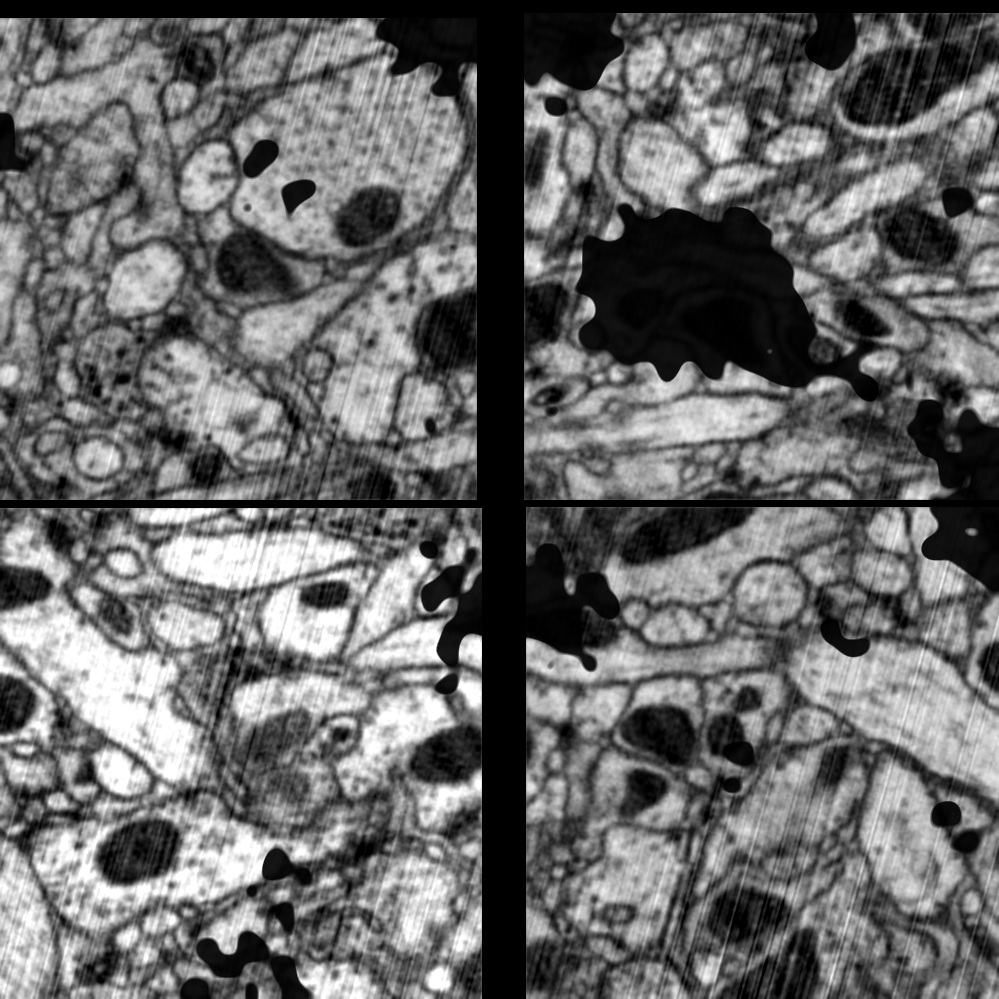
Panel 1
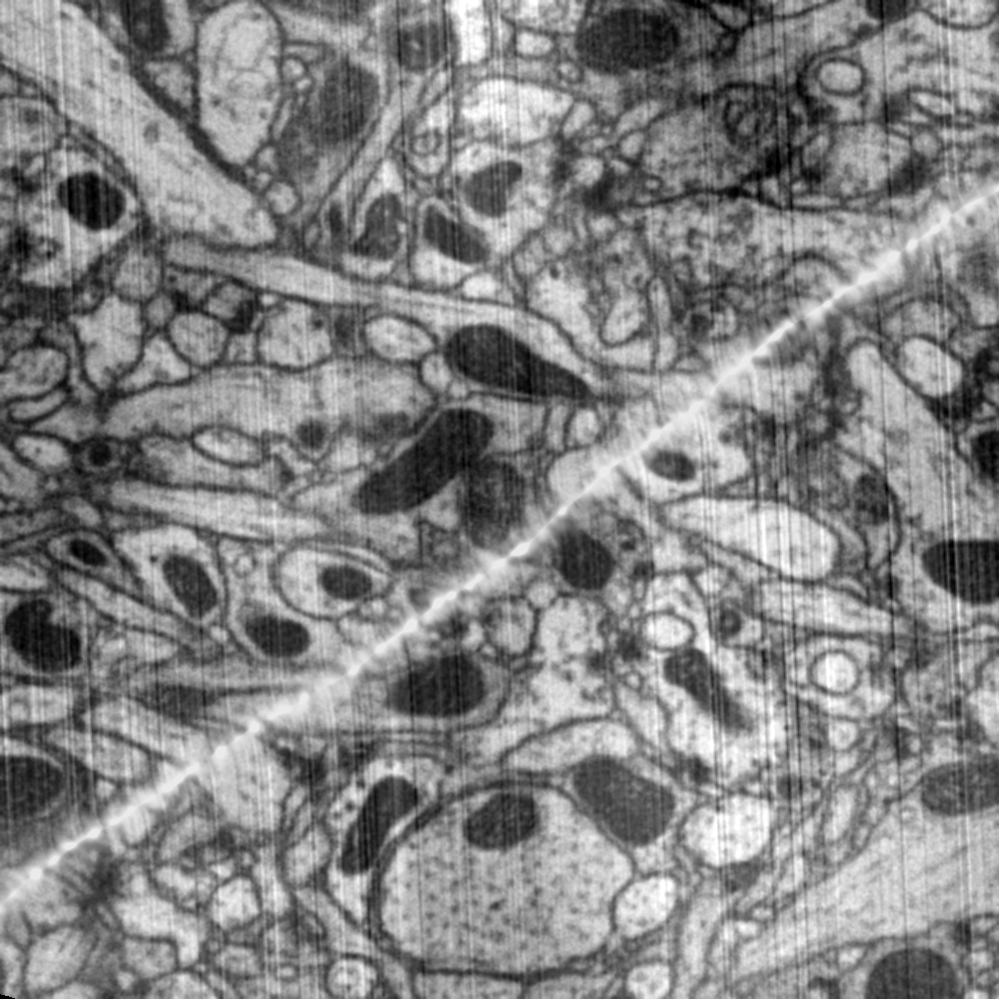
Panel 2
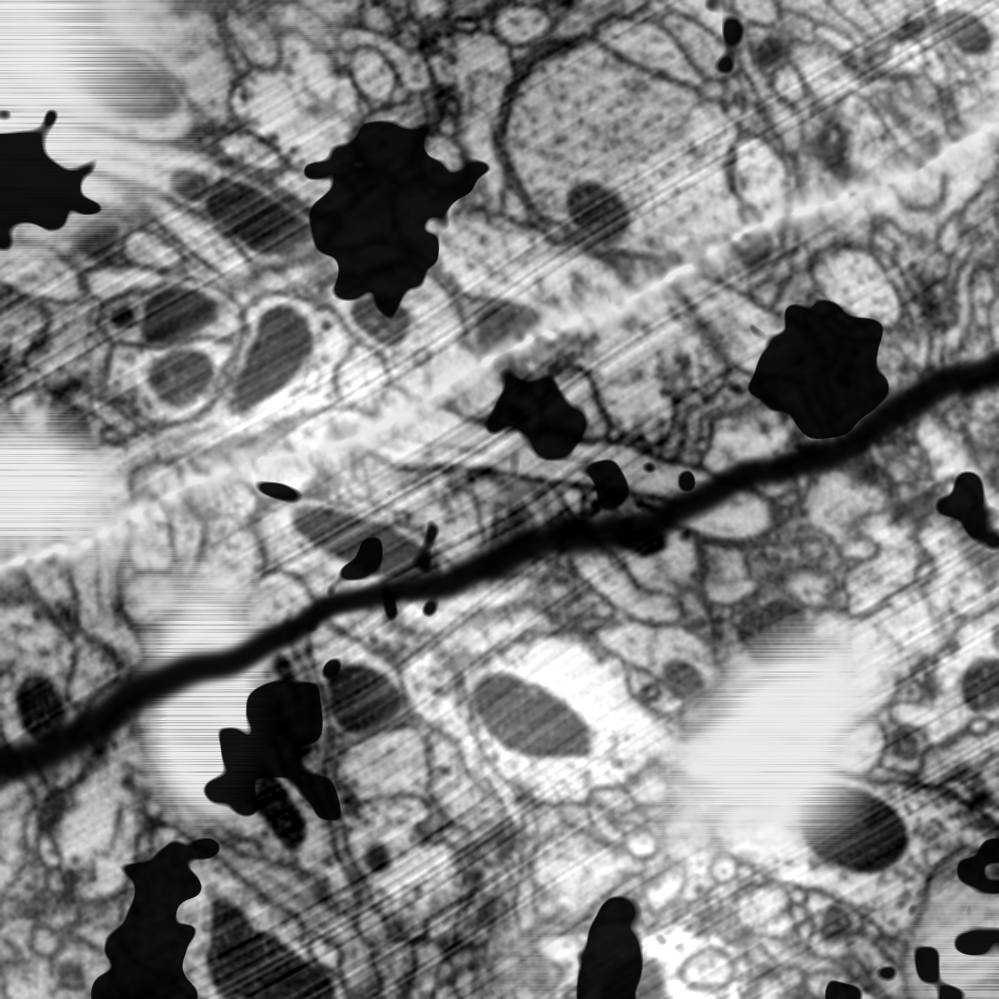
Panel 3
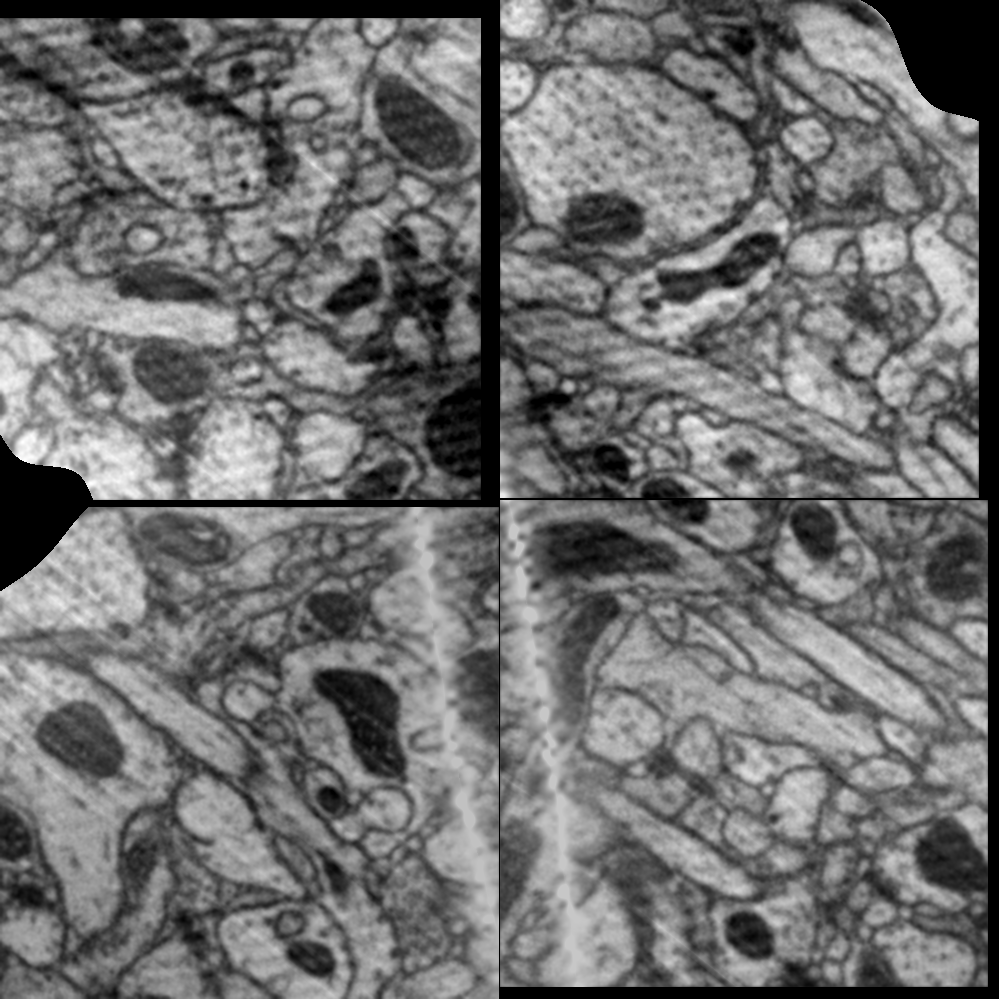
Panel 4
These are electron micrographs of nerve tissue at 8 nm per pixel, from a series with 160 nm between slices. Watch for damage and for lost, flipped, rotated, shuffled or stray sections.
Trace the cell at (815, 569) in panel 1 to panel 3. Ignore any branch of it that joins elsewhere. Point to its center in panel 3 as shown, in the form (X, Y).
(233, 563)

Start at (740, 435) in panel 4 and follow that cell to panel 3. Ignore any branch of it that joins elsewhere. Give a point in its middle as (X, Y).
(289, 363)

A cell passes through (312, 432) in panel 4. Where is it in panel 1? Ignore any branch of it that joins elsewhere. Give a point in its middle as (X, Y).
(705, 968)

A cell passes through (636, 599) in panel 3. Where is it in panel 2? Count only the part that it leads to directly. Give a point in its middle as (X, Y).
(569, 471)

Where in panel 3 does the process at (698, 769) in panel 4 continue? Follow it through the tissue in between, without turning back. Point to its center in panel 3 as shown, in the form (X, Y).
(148, 601)

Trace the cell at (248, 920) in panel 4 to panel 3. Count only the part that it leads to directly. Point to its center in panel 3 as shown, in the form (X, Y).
(662, 559)

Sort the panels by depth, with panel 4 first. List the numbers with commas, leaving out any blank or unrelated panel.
4, 2, 1, 3

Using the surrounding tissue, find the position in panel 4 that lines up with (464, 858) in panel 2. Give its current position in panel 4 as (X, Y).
(649, 199)

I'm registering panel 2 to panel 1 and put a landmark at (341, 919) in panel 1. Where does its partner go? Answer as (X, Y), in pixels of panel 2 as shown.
(761, 142)

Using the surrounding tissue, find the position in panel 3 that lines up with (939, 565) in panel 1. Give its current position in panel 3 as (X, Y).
(108, 581)

